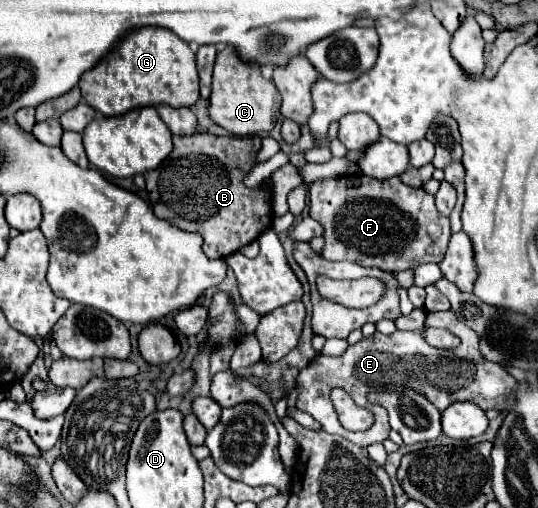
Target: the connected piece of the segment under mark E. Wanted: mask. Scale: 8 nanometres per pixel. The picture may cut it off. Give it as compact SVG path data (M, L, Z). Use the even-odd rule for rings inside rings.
M439 311L439 313L427 313L425 329L439 327L447 329L453 335L461 339L461 345L457 349L435 349L429 343L425 343L423 331L395 331L393 335L375 333L373 337L365 337L355 345L349 345L347 351L339 357L323 355L319 353L299 375L297 375L297 403L295 407L303 413L309 413L313 419L317 419L323 425L323 431L341 435L355 445L367 447L371 443L383 443L389 437L389 419L387 411L381 405L373 405L367 401L367 393L375 391L389 391L395 387L411 387L415 391L421 391L427 395L427 399L439 409L445 411L449 405L457 401L471 401L479 405L483 411L497 409L507 411L515 403L515 387L517 381L497 363L485 361L479 351L479 339L473 329L469 329L463 321L457 319L453 311ZM331 389L345 389L357 405L369 407L369 411L375 415L375 423L369 431L353 433L341 427L337 419L337 411L331 403Z

